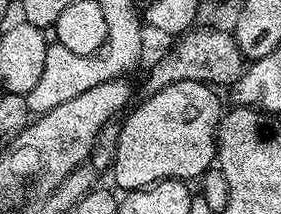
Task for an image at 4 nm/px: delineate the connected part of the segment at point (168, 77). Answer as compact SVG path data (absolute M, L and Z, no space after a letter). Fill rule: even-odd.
M212 26L199 28L184 33L174 43L178 44L174 46L173 52L167 53L146 74L141 88L139 84L139 92L142 97L147 97L159 90L163 90L163 86L171 86L175 82L183 82L184 80L200 80L210 86L218 86L217 84L229 86L232 85L233 81L240 78L247 67L247 61L241 55L232 32L224 32Z

